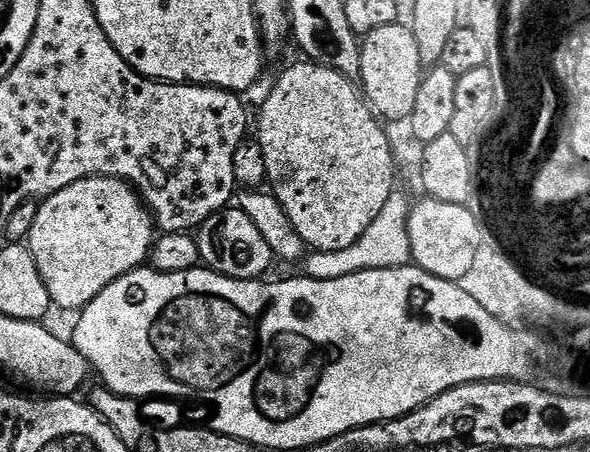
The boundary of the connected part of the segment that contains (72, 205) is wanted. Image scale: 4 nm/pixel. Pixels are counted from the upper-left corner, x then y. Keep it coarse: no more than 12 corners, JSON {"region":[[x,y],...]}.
{"region":[[122,178],[37,207],[50,303],[80,312],[148,263],[155,223]]}

